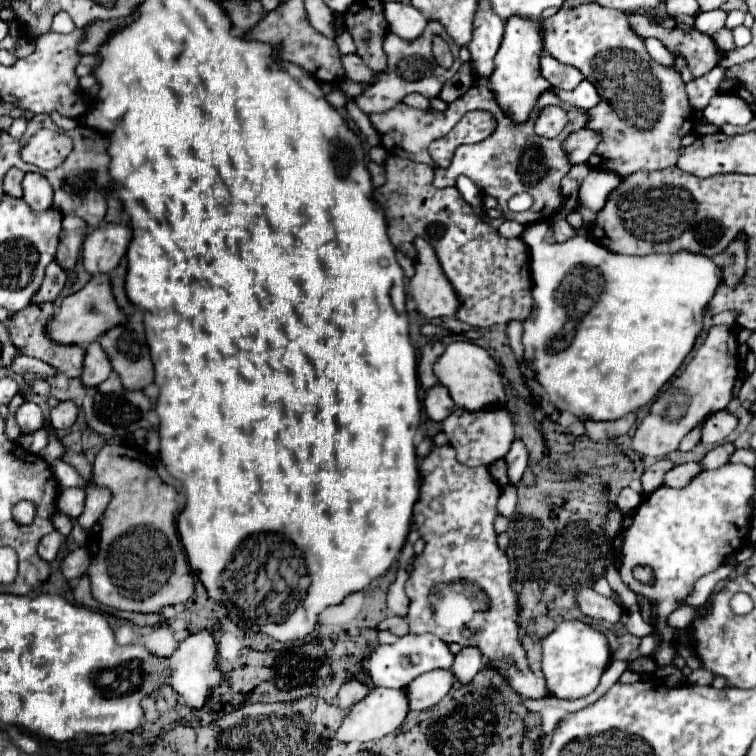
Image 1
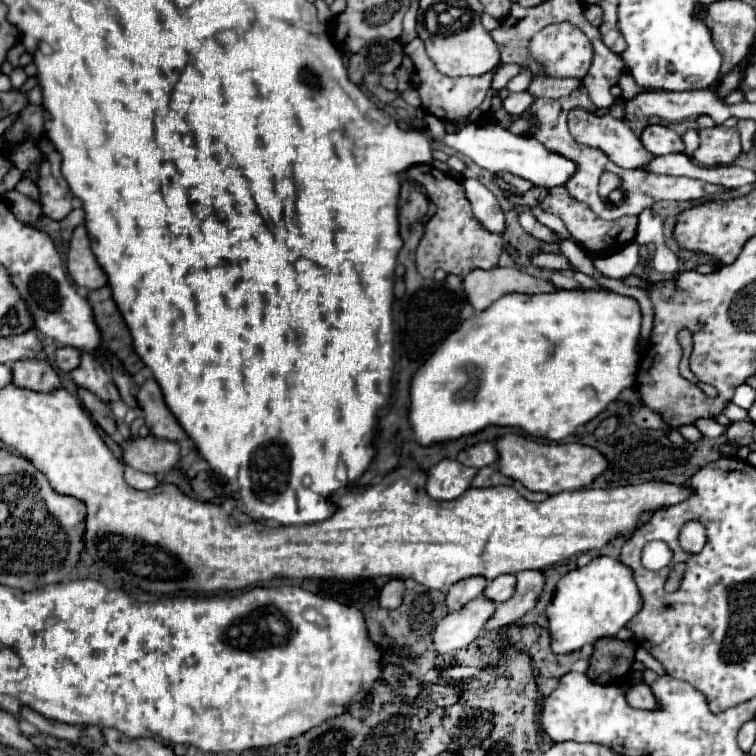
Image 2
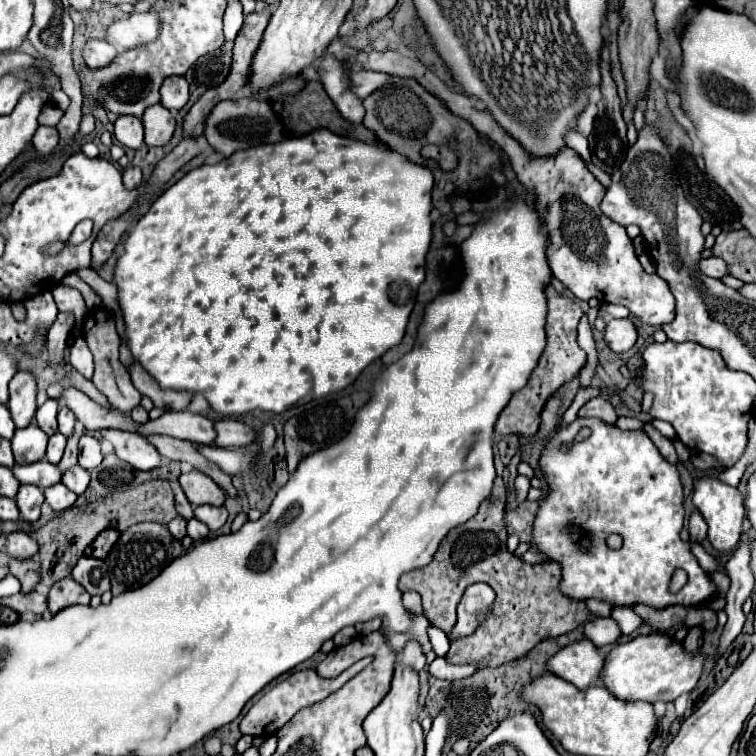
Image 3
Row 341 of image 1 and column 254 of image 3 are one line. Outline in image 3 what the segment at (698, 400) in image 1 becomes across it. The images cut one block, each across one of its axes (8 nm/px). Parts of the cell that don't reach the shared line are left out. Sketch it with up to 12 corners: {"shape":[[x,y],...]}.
{"shape":[[372,662],[336,678],[300,670],[268,690],[242,718],[240,732],[272,736]]}

